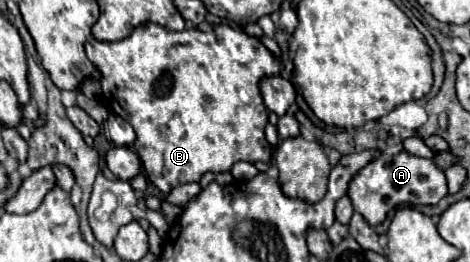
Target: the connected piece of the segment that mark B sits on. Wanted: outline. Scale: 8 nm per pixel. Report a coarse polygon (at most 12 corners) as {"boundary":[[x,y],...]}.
{"boundary":[[156,23],[86,55],[164,195],[272,159],[260,81],[230,25]]}

